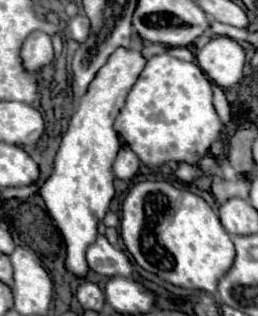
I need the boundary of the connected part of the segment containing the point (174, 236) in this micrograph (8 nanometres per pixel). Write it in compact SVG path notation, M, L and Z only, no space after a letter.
M144 180L130 188L122 204L120 234L128 252L144 270L182 288L198 288L214 294L216 282L226 274L226 270L232 266L232 260L234 260L234 244L230 240L230 234L220 224L220 218L216 216L216 212L200 196L192 194L190 190L176 188L170 182Z

